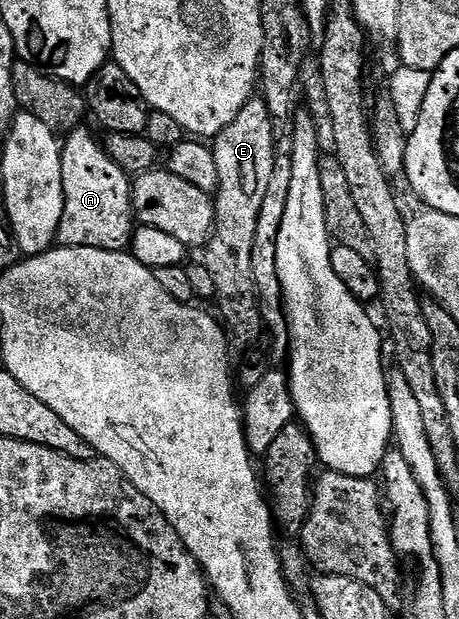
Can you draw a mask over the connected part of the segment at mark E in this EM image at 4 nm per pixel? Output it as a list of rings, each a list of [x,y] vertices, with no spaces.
[[[254,97],[247,101],[247,105],[243,105],[243,109],[239,109],[239,117],[235,117],[235,121],[231,121],[227,129],[219,132],[211,143],[215,166],[219,169],[219,185],[213,201],[215,209],[213,233],[203,248],[205,254],[203,264],[211,275],[211,281],[215,281],[215,305],[221,310],[220,318],[230,328],[237,327],[231,331],[231,335],[234,340],[237,338],[241,343],[251,342],[263,331],[261,308],[257,305],[257,290],[251,277],[251,249],[255,245],[255,225],[259,222],[259,208],[263,205],[267,185],[271,185],[271,171],[275,168],[275,159],[279,154],[277,139],[273,136],[273,127],[275,123],[269,118],[269,110],[264,99]]]

